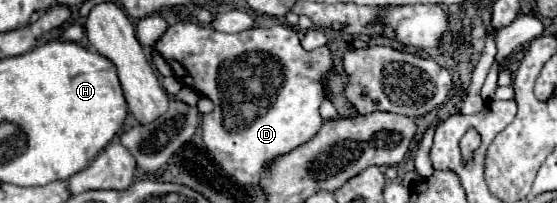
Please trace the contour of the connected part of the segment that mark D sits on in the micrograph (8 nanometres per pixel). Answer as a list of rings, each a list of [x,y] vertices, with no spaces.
[[[180,20],[168,26],[154,48],[172,66],[178,82],[200,90],[216,104],[214,112],[202,116],[202,140],[224,172],[236,178],[242,186],[260,186],[266,162],[274,162],[276,156],[288,154],[306,144],[322,126],[318,108],[328,94],[322,76],[332,70],[330,50],[328,46],[322,46],[314,52],[306,52],[300,46],[298,34],[288,26],[278,24],[270,28],[250,28],[238,34],[224,34],[208,24]]]

